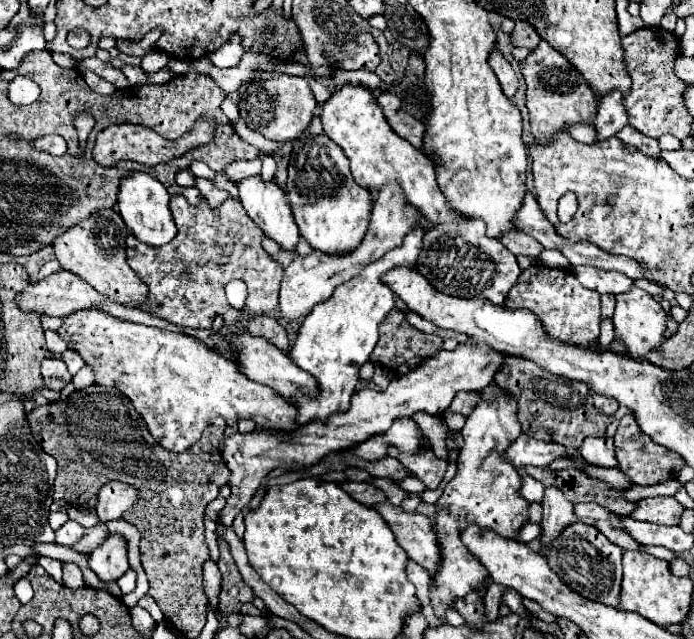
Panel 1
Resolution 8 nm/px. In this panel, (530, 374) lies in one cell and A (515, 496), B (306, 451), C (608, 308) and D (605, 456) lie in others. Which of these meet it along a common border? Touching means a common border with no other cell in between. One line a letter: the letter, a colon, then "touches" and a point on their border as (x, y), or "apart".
A: touches (516, 404)
B: touches (499, 369)
C: apart
D: touches (590, 436)

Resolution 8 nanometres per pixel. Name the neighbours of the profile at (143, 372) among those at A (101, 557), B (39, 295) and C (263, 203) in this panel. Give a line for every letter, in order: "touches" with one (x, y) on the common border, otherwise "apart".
A: apart
B: touches (79, 309)
C: apart

